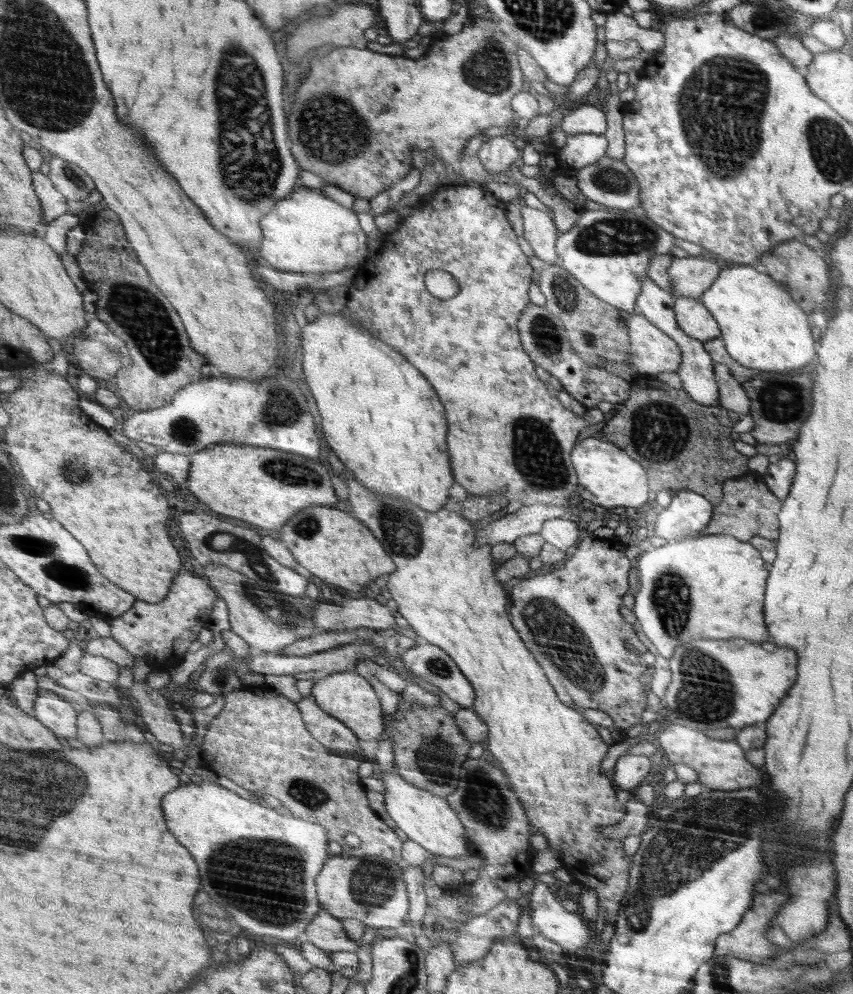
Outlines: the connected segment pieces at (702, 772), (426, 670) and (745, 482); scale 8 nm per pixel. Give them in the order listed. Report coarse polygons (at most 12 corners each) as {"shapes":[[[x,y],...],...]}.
{"shapes":[[[683,724],[658,735],[672,764],[691,765],[709,790],[762,782],[736,740]],[[444,649],[405,650],[409,672],[466,708],[475,687]],[[762,475],[723,484],[700,535],[779,538],[783,501]]]}

